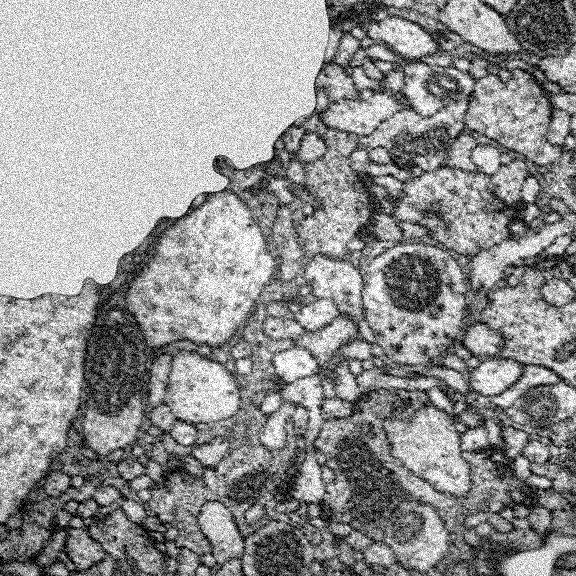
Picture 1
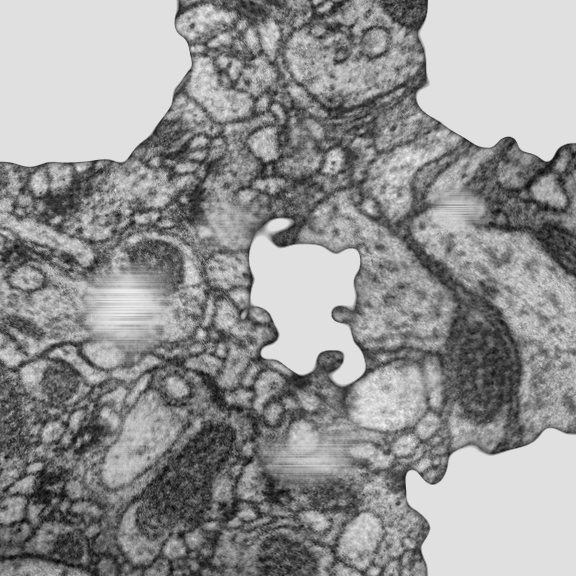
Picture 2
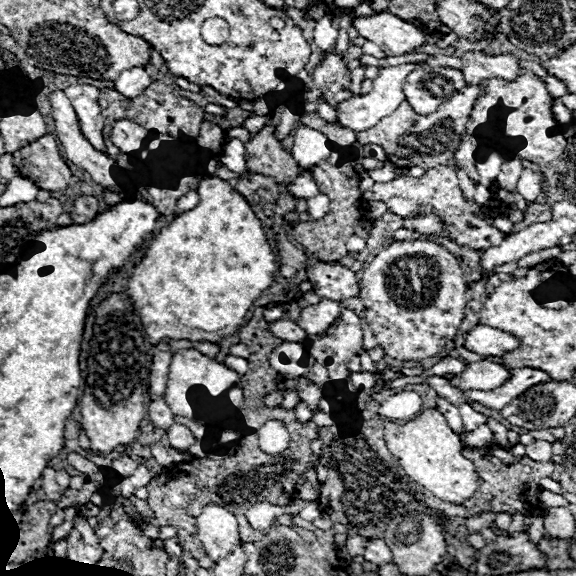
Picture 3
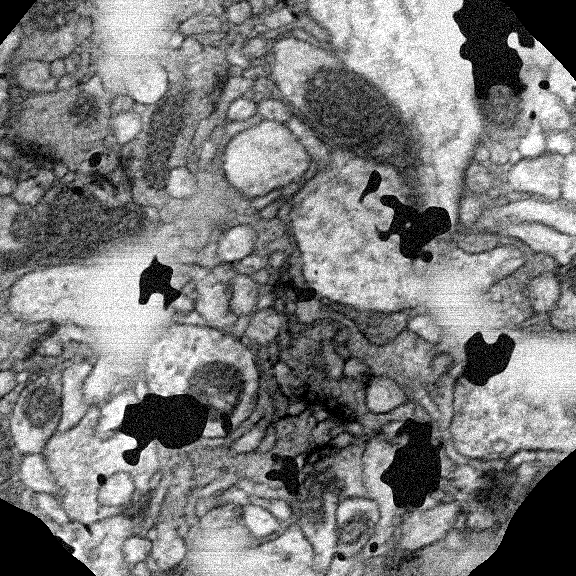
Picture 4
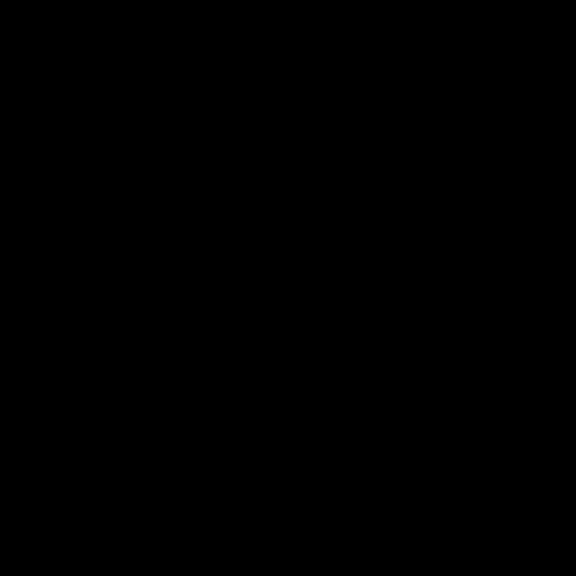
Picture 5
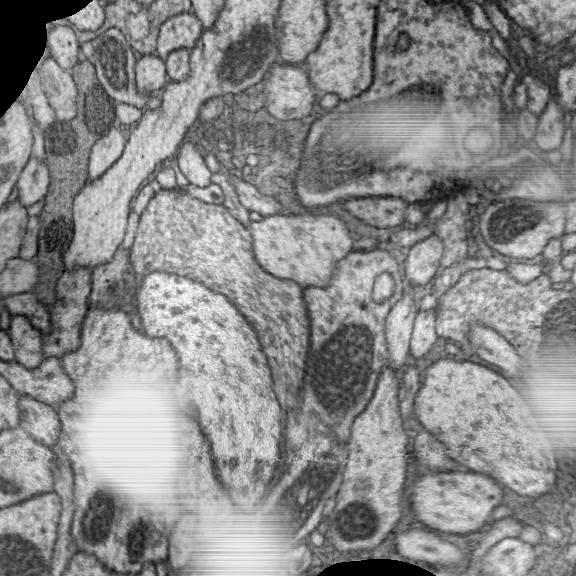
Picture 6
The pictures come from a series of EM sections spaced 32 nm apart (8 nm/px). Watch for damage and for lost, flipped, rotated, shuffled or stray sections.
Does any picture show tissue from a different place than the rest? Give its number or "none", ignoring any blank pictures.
6

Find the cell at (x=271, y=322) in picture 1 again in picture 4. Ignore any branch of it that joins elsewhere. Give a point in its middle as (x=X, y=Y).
(x=254, y=262)

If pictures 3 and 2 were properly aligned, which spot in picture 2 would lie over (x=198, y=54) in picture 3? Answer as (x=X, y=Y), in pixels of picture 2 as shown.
(x=390, y=62)

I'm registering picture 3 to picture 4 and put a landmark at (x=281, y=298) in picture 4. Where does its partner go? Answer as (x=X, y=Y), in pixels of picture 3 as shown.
(x=300, y=287)

